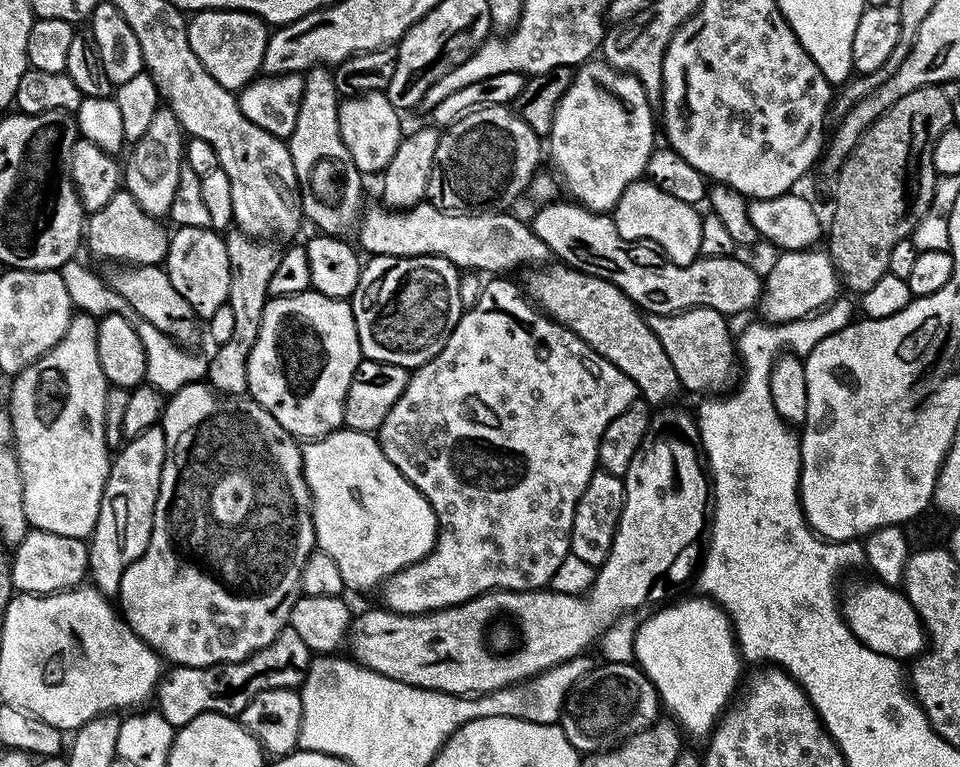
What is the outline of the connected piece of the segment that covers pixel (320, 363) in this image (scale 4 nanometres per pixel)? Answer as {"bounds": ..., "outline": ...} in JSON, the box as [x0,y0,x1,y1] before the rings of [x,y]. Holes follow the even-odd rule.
{"bounds":[246,290,362,401],"outline":[[[301,290],[290,296],[275,297],[263,312],[257,340],[254,342],[253,348],[246,359],[246,365],[248,365],[246,388],[253,401],[276,400],[276,392],[280,392],[282,380],[276,374],[282,371],[282,362],[276,360],[276,352],[282,348],[284,330],[292,328],[290,322],[280,322],[280,316],[284,312],[288,312],[288,308],[292,312],[304,316],[308,322],[312,322],[320,330],[318,336],[316,336],[318,360],[312,366],[312,370],[318,374],[318,384],[310,393],[312,396],[320,396],[320,392],[324,392],[324,388],[328,388],[328,384],[332,384],[332,380],[340,380],[340,384],[344,384],[344,380],[353,380],[357,373],[357,368],[362,363],[359,334],[355,326],[352,305],[348,300],[335,300],[315,290]],[[264,376],[268,376],[268,380],[264,380]],[[264,384],[268,384],[268,388],[264,388]]]}

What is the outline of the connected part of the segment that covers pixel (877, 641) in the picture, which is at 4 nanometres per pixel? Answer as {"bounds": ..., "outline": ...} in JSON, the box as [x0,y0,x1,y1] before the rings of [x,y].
{"bounds":[848,580,926,661],"outline":[[[872,580],[866,589],[861,589],[861,596],[857,598],[857,606],[848,623],[853,634],[871,652],[885,654],[895,661],[912,660],[925,651],[926,633],[920,616],[901,591],[883,581]]]}

